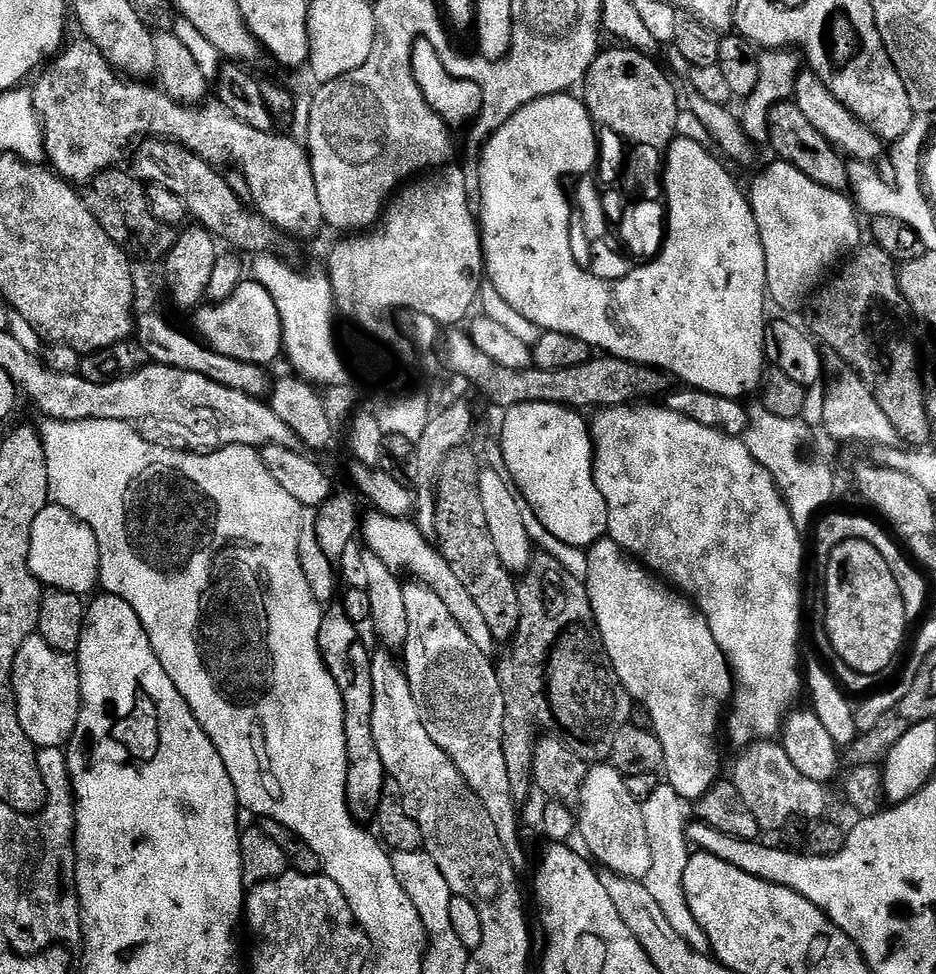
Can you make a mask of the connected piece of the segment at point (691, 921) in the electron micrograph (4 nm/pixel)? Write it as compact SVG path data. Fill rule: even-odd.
M666 782L657 784L654 794L641 803L642 818L646 820L646 829L649 838L647 847L656 844L656 868L647 865L646 885L653 895L654 902L661 907L661 913L666 914L666 922L674 926L674 930L685 940L695 952L709 951L708 936L698 926L694 914L688 905L688 899L683 888L683 874L687 871L690 855L690 836L688 828L689 805Z

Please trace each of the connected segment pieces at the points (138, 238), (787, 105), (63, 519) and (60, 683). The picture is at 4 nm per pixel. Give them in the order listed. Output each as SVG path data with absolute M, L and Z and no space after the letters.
M120 171L99 172L92 179L86 188L88 209L115 244L133 253L136 251L138 255L145 256L148 260L163 261L172 247L177 244L177 229L154 218L154 214L148 208L148 193L145 185L137 180L131 171Z
M789 99L774 105L770 110L768 124L770 144L771 147L776 147L777 157L787 160L795 168L802 170L802 174L806 174L811 180L830 190L844 192L849 187L849 165L845 157L835 145L815 129L797 103Z
M49 502L38 514L38 518L34 518L28 565L41 585L72 592L81 598L87 597L87 592L97 591L100 582L98 538L90 526L81 522L73 512Z
M35 632L28 636L16 655L12 684L19 725L33 745L39 749L59 748L72 739L80 713L80 683L75 655L56 651Z

